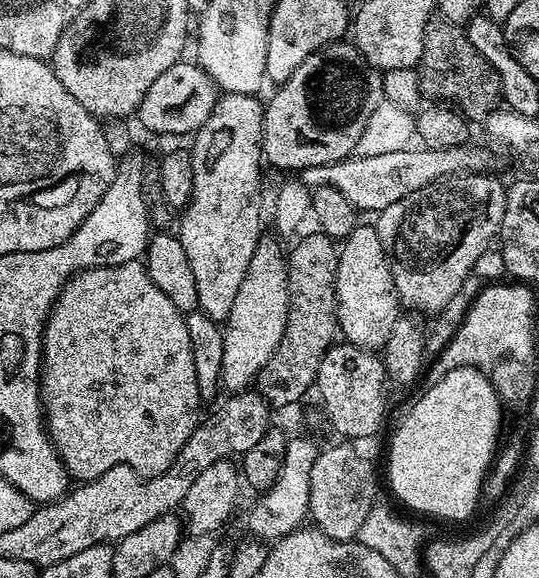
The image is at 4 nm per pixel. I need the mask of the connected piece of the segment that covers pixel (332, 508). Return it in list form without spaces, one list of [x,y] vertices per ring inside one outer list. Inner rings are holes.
[[[337,441],[334,447],[318,450],[309,474],[309,515],[317,530],[335,541],[348,543],[357,539],[367,513],[378,502],[377,471],[349,441]]]

